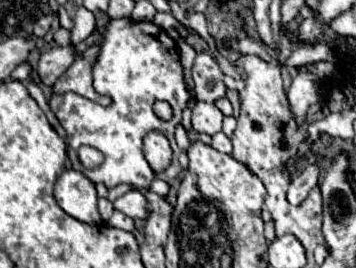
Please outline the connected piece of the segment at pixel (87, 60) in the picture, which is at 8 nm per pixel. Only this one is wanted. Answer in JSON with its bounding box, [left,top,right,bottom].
[53,45,109,105]

